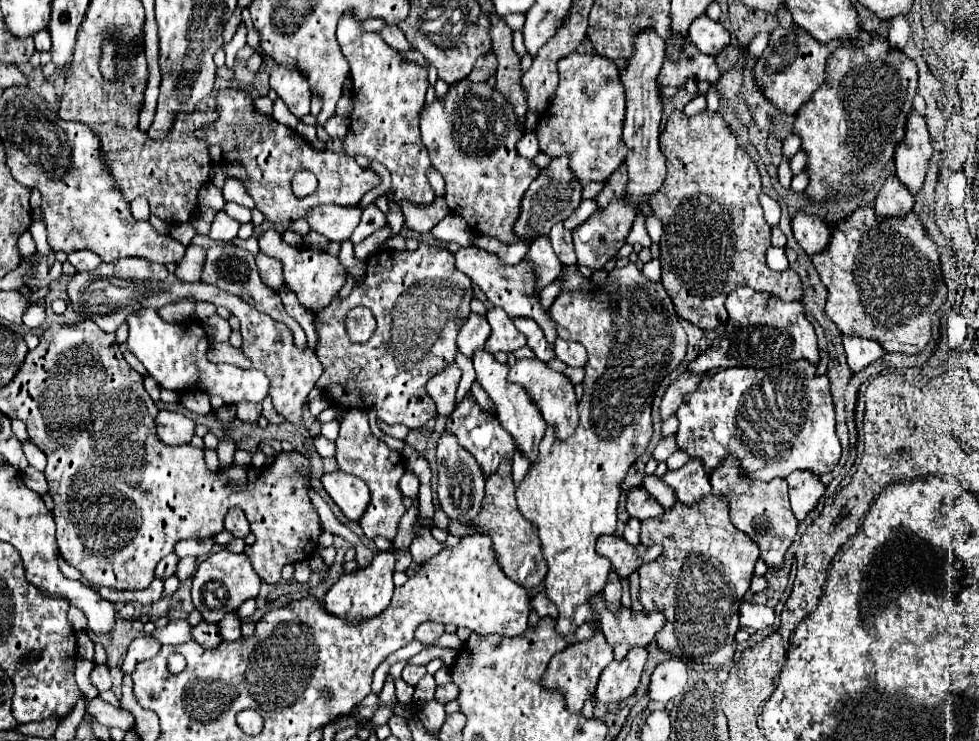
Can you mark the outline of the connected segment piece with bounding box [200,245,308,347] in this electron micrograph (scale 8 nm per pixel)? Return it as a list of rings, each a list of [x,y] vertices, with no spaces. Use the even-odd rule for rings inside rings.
[[[216,245],[216,247],[210,247],[210,249],[208,249],[208,255],[206,255],[206,263],[204,263],[200,281],[210,283],[210,285],[216,285],[216,287],[220,287],[220,289],[226,291],[226,293],[240,295],[244,301],[248,301],[248,303],[250,303],[252,307],[256,307],[258,311],[264,311],[266,315],[270,315],[270,317],[276,319],[276,321],[284,321],[284,325],[286,325],[286,327],[292,331],[292,335],[294,335],[296,347],[308,347],[304,329],[302,329],[290,315],[286,315],[280,297],[278,297],[270,287],[266,287],[266,285],[260,281],[260,275],[258,275],[258,271],[256,271],[256,263],[254,263],[254,255],[248,253],[246,249],[240,249],[240,247],[218,247],[218,245]]]

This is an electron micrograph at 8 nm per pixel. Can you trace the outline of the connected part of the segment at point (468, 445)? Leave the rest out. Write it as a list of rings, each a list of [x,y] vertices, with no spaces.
[[[464,399],[450,415],[450,419],[446,421],[446,431],[452,431],[456,437],[458,437],[458,443],[460,447],[464,447],[474,459],[476,463],[480,465],[484,477],[488,479],[488,475],[496,473],[498,465],[502,463],[502,459],[508,455],[512,457],[514,455],[514,439],[512,435],[508,435],[508,431],[504,431],[498,423],[496,417],[488,415],[488,413],[482,413],[478,403],[474,399]]]

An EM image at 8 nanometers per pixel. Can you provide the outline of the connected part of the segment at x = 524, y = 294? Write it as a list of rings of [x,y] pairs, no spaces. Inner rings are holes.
[[[460,247],[454,253],[454,257],[456,257],[456,267],[462,273],[466,273],[484,291],[484,295],[496,307],[502,307],[510,317],[532,317],[542,327],[542,331],[544,331],[546,341],[550,343],[550,347],[554,347],[554,343],[558,339],[556,337],[556,329],[554,329],[556,325],[550,319],[550,313],[540,307],[538,297],[532,295],[534,293],[534,285],[536,285],[536,273],[534,273],[534,269],[532,269],[530,263],[522,261],[522,263],[510,267],[510,265],[504,265],[496,255],[492,255],[492,253],[484,251],[484,249],[478,249],[478,247],[468,247],[468,249]]]

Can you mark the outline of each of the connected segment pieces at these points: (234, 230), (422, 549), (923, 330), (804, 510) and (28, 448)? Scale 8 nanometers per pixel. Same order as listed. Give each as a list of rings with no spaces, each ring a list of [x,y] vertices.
[[[218,211],[212,221],[208,237],[214,241],[230,241],[238,235],[238,229],[240,229],[240,223],[236,219],[226,215],[224,211]]]
[[[426,529],[426,531],[420,531],[420,535],[414,537],[414,541],[412,541],[412,545],[410,545],[410,553],[412,553],[412,559],[414,559],[416,563],[422,563],[424,559],[434,557],[442,547],[444,547],[444,543],[438,543],[438,541],[432,537],[430,529]]]
[[[862,207],[844,223],[830,225],[832,243],[820,255],[812,257],[820,281],[828,291],[826,315],[836,323],[842,335],[876,339],[888,353],[920,353],[930,343],[930,319],[946,301],[948,289],[942,277],[942,263],[934,241],[926,235],[914,213],[902,219],[876,221],[872,207]]]
[[[794,471],[792,475],[786,477],[786,483],[788,483],[788,491],[790,491],[792,511],[798,521],[804,521],[806,515],[818,505],[826,487],[822,485],[820,477],[812,475],[808,471]]]
[[[22,441],[22,451],[24,451],[24,455],[26,455],[26,459],[28,459],[28,463],[32,467],[36,467],[38,471],[44,471],[46,457],[44,457],[44,453],[36,445],[32,445],[30,441]]]

